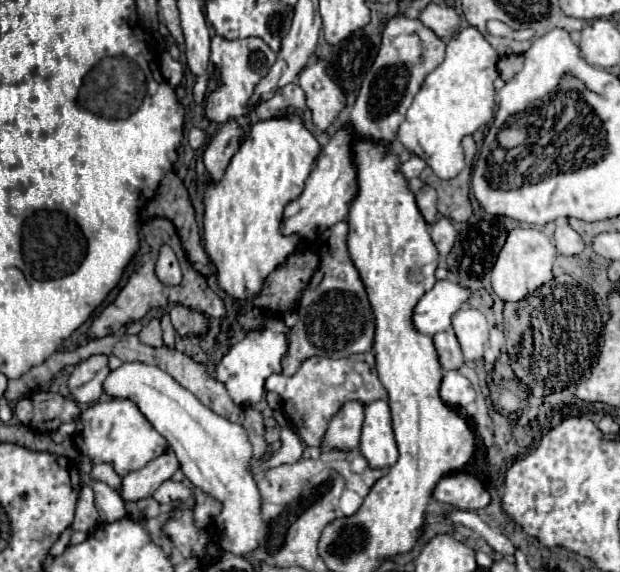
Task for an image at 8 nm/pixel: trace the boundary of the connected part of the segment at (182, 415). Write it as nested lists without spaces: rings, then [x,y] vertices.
[[[128,362],[112,370],[104,380],[104,392],[112,398],[132,400],[144,418],[166,438],[184,476],[196,488],[222,502],[222,514],[216,518],[216,524],[224,550],[242,556],[264,542],[266,524],[260,516],[260,492],[248,470],[252,446],[240,424],[210,412],[210,408],[202,406],[192,392],[182,388],[166,372],[142,362]]]

